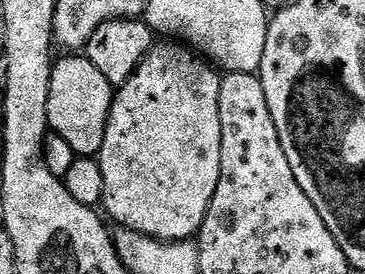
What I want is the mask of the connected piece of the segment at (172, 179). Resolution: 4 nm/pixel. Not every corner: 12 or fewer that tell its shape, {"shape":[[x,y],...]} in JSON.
{"shape":[[152,46],[97,156],[112,224],[198,236],[221,177],[220,72]]}

